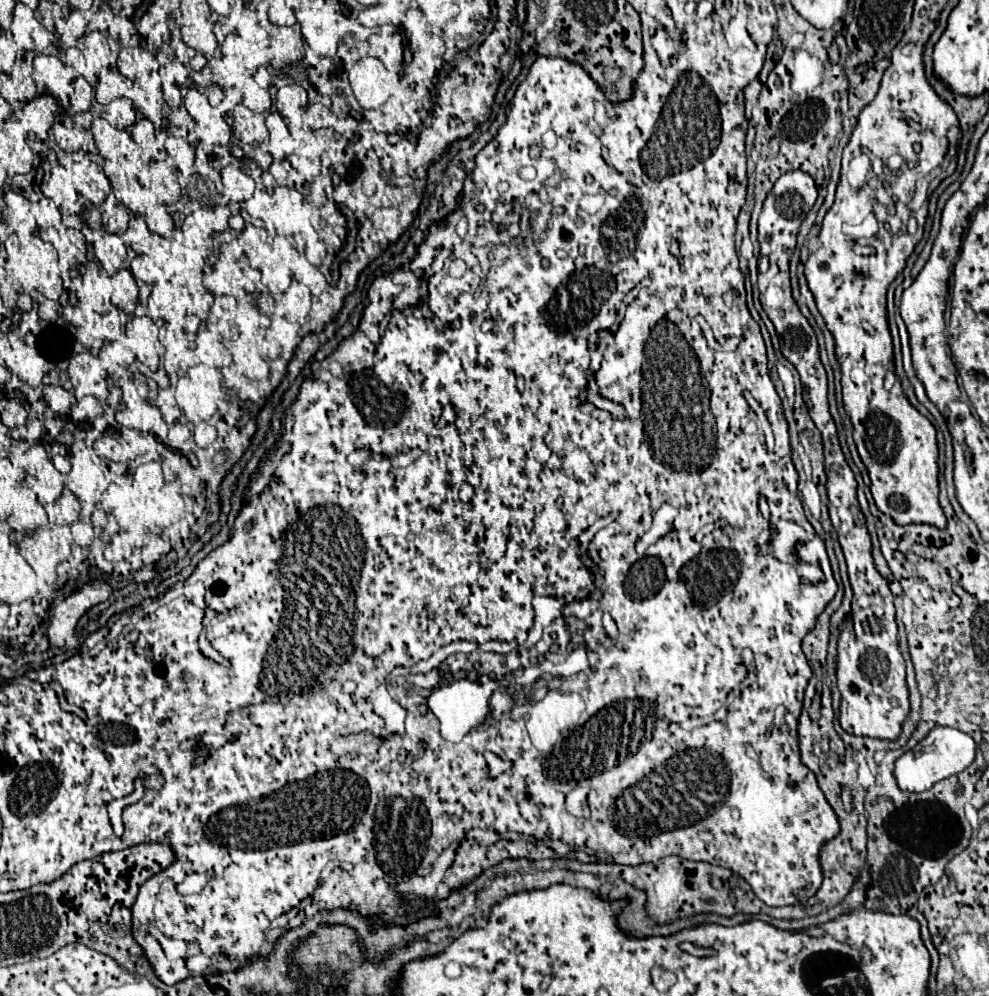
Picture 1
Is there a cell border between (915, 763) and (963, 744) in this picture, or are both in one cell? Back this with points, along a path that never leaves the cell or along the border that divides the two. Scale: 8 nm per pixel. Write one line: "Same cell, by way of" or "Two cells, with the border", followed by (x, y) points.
Same cell, by way of (924, 763)

